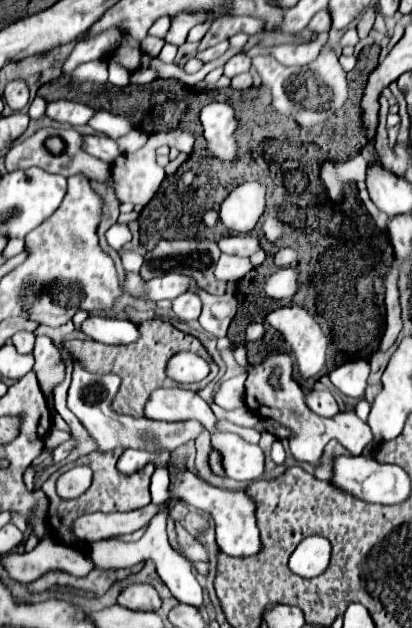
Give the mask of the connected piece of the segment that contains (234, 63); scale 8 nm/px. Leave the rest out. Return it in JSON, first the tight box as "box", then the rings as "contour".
{"box":[225,53,251,77],"contour":[[[239,53],[239,55],[231,57],[231,59],[225,63],[225,75],[227,75],[227,77],[235,77],[235,75],[239,75],[239,73],[247,71],[249,67],[251,67],[251,61],[249,61],[249,57]]]}

